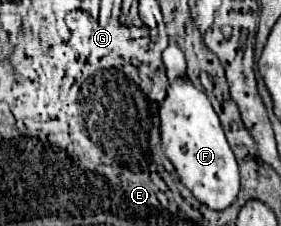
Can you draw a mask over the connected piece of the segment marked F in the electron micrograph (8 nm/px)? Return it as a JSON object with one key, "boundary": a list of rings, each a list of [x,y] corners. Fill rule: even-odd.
{"boundary":[[[170,44],[164,50],[164,60],[168,60],[166,64],[170,78],[168,96],[160,108],[160,122],[162,122],[160,138],[164,142],[164,152],[176,166],[184,186],[192,190],[192,194],[200,202],[204,202],[212,210],[224,210],[234,202],[240,190],[240,174],[236,158],[226,142],[218,114],[214,112],[206,94],[188,84],[184,74],[184,54],[178,48],[178,44]]]}

